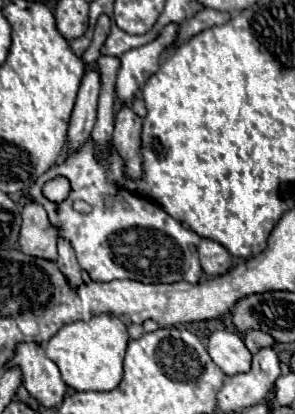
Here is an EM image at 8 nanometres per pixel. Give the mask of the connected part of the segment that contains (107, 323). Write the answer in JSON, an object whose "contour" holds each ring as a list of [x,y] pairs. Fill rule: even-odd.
{"contour":[[[114,314],[92,316],[90,320],[70,322],[46,344],[46,356],[60,368],[62,380],[78,392],[114,390],[122,380],[122,360],[128,344],[126,326]]]}

